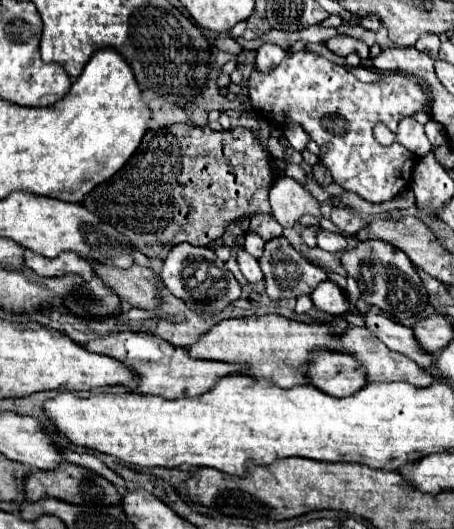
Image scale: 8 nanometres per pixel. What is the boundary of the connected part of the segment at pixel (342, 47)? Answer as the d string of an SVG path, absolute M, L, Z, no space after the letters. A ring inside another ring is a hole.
M345 35L329 39L327 49L333 51L335 55L341 55L341 57L347 57L349 53L357 53L361 59L369 57L369 47L363 41L353 39L353 37L345 37Z

